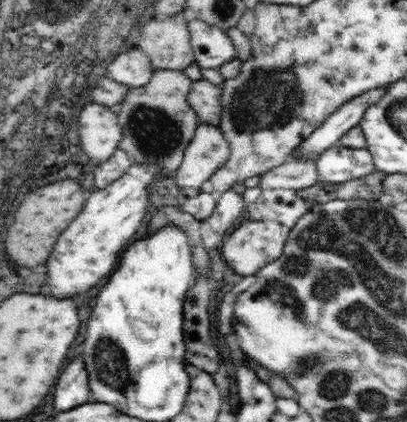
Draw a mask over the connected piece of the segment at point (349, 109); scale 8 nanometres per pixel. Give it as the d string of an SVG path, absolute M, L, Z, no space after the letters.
M383 87L374 88L339 106L336 112L333 112L306 140L299 144L302 158L317 159L327 148L339 144L342 135L358 125L367 107L378 101L383 94Z

